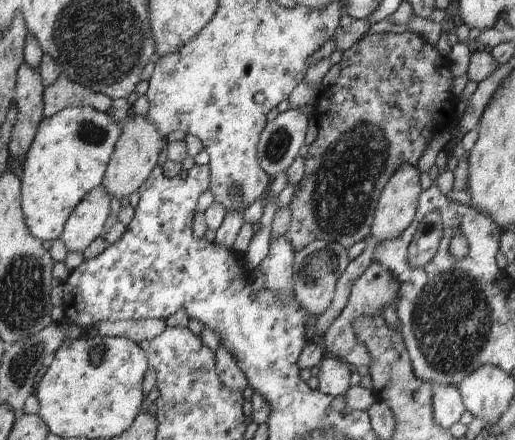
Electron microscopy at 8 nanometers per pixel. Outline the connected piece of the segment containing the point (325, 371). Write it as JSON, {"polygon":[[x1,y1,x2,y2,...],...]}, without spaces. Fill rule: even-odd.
{"polygon":[[324,355,319,366,317,389,334,397,344,396,350,387,350,375,354,371,353,368,343,360,330,355]]}

